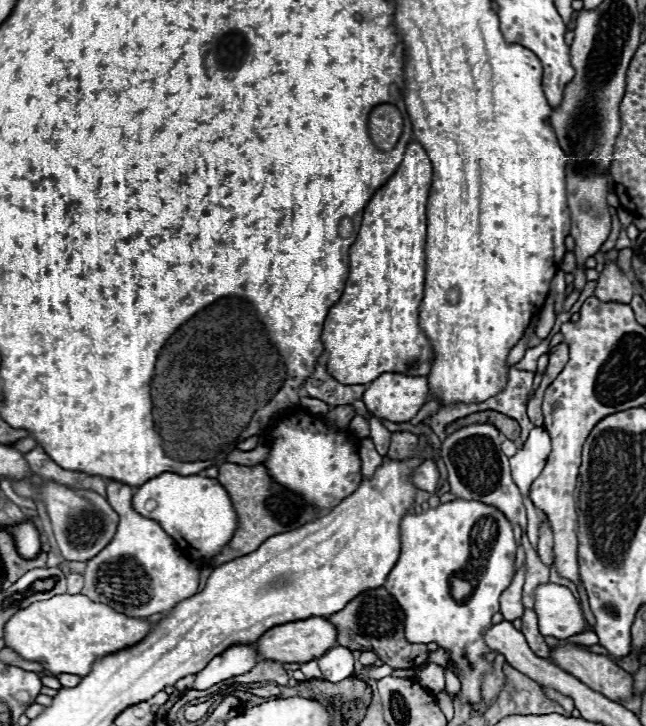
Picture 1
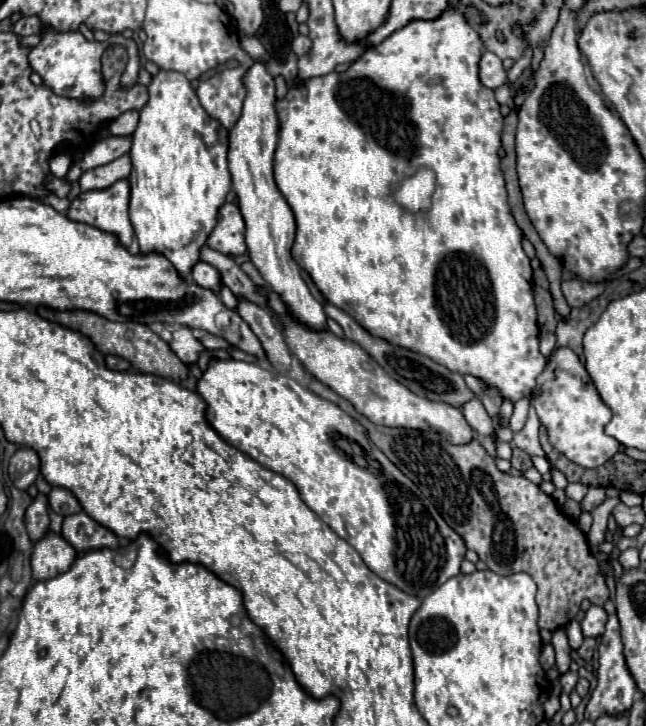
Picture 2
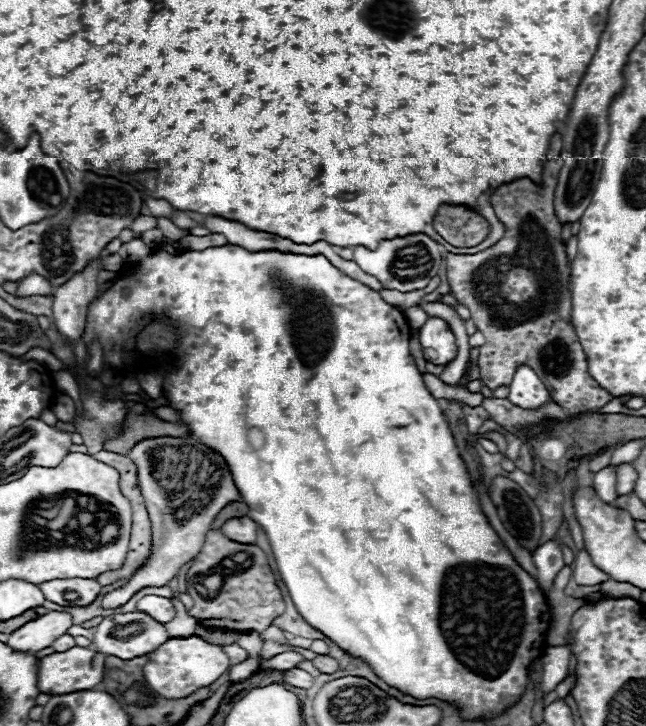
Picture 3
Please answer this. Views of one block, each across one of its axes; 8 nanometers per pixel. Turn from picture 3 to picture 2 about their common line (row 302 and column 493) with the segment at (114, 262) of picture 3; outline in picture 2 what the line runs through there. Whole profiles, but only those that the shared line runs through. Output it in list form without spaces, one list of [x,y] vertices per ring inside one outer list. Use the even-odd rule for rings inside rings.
[[[484,52],[482,60],[480,60],[480,82],[492,90],[500,88],[506,82],[506,70],[502,66],[502,60],[492,54],[492,52]]]

